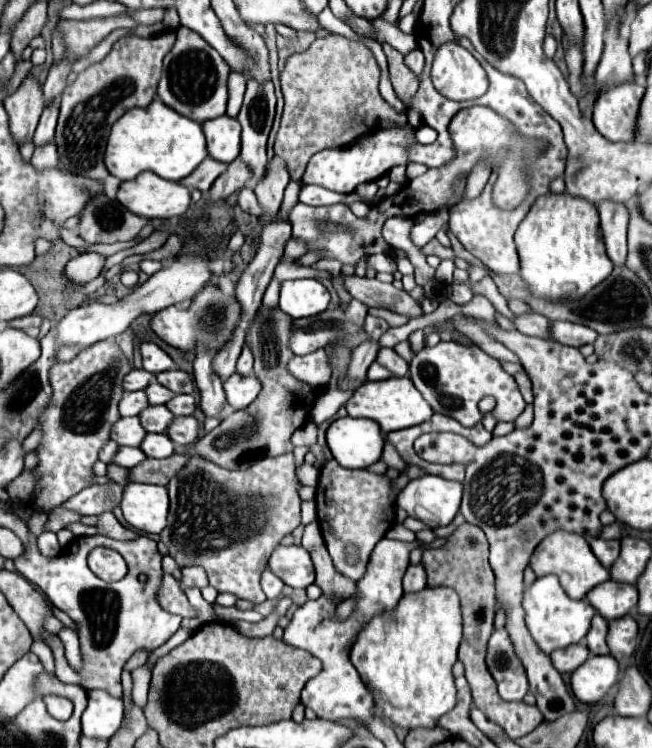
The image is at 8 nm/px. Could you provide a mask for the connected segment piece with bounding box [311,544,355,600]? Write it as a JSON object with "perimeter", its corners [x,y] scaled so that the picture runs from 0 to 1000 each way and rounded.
{"perimeter":[[[498,727],[483,730],[483,733],[477,735],[477,746],[480,746],[483,762],[486,762],[486,775],[483,775],[483,781],[486,781],[495,791],[502,791],[502,794],[517,794],[517,797],[526,794],[526,797],[523,797],[526,802],[541,794],[544,778],[532,775],[529,770],[517,767],[517,765],[511,762],[511,754],[508,754],[508,746],[505,746],[505,741],[502,741]]]}

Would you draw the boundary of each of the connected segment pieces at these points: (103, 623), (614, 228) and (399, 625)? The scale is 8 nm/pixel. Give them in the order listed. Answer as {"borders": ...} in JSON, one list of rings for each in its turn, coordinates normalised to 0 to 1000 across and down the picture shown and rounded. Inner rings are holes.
{"borders":[[[[43,710],[44,733],[35,743],[23,746],[23,762],[35,767],[48,781],[66,789],[66,794],[84,807],[90,816],[103,818],[106,826],[118,834],[121,858],[124,858],[124,882],[127,893],[115,896],[106,890],[100,880],[100,864],[94,858],[78,858],[78,869],[84,877],[84,901],[97,912],[121,914],[133,922],[164,922],[167,928],[186,933],[186,893],[201,880],[210,866],[238,869],[256,858],[276,840],[279,825],[253,818],[241,807],[241,789],[247,775],[247,741],[241,738],[241,727],[225,719],[213,717],[207,722],[183,725],[161,717],[124,717],[109,722],[109,727],[94,738],[94,743],[71,746],[57,731],[57,719]],[[143,730],[164,730],[176,733],[195,751],[198,765],[183,778],[158,778],[152,775],[133,757],[133,741]],[[225,765],[225,778],[213,778],[210,770]]],[[[922,270],[919,289],[922,289],[922,307],[931,342],[943,356],[956,356],[962,348],[962,299],[965,299],[962,275]]],[[[652,786],[640,794],[621,794],[600,824],[587,821],[575,826],[548,853],[538,866],[538,885],[548,893],[554,909],[572,928],[578,952],[624,979],[640,973],[667,973],[673,960],[692,952],[701,941],[701,920],[695,906],[695,888],[701,885],[701,869],[707,858],[707,816],[704,799],[692,786]]]]}

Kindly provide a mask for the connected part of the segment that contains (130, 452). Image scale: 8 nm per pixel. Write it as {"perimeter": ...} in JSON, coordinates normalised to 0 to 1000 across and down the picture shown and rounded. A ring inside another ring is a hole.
{"perimeter":[[[183,599],[179,610],[173,612],[176,620],[186,620],[192,626],[207,626],[213,623],[225,610],[216,604],[216,599]]]}

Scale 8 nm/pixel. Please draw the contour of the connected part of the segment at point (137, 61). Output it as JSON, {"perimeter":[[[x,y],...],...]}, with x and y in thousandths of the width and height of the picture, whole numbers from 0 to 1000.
{"perimeter":[[[250,43],[235,51],[192,48],[173,59],[170,70],[155,83],[140,86],[118,102],[112,112],[100,118],[84,176],[94,227],[140,241],[161,241],[167,235],[161,222],[161,195],[170,168],[198,144],[229,142],[247,102],[247,83],[262,67],[265,56],[268,43]]]}

